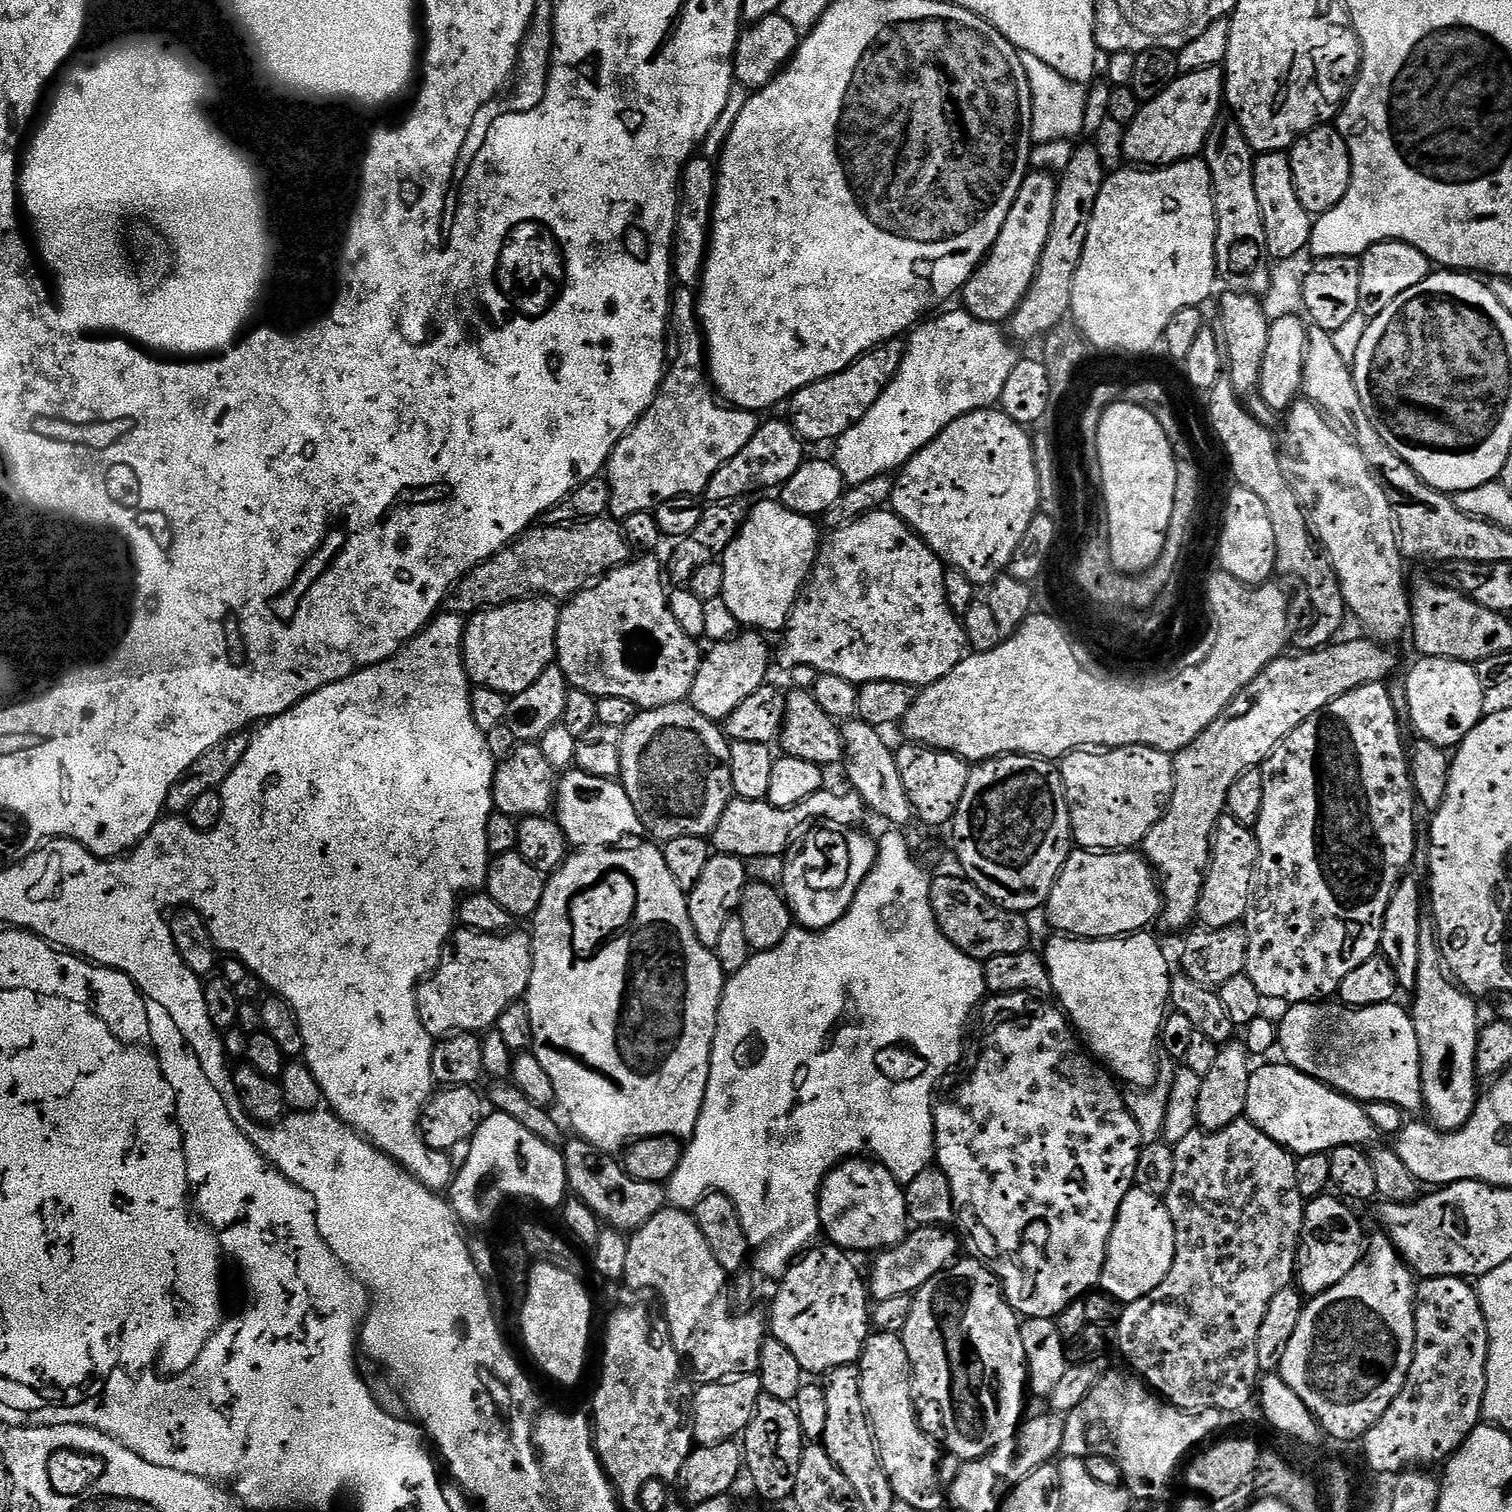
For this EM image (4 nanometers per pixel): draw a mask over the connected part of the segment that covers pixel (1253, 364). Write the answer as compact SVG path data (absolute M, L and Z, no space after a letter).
M1231 290L1225 291L1225 293L1225 296L1220 300L1218 334L1222 339L1223 347L1226 349L1226 374L1234 386L1237 396L1248 398L1260 386L1262 358L1266 358L1270 316L1264 313L1264 308L1260 305L1263 303L1257 297Z

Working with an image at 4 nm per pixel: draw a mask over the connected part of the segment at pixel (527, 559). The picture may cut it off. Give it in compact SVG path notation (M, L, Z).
M599 516L563 526L540 527L529 528L485 564L466 573L448 592L443 611L467 618L484 608L497 608L529 596L564 602L606 573L629 563L630 549L621 521Z

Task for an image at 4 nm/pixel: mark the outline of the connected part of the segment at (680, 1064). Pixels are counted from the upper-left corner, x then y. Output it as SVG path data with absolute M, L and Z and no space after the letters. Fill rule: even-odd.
M655 843L652 844L640 844L637 848L613 846L573 851L547 877L542 902L530 920L532 973L526 993L532 1031L530 1051L536 1055L538 1062L542 1062L550 1082L554 1082L556 1104L568 1111L568 1120L576 1127L575 1135L609 1154L619 1153L633 1141L649 1136L692 1137L710 1078L712 1043L726 979L726 973L722 970L715 951L704 948L702 942L698 942L698 934L694 934L694 926L690 926L688 897L680 889L678 882L674 882L674 874L670 874L670 869L666 866L663 851Z

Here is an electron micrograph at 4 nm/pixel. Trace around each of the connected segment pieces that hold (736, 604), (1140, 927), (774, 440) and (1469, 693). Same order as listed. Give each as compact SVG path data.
M775 499L751 505L748 515L744 518L744 525L740 527L734 542L730 542L722 557L725 581L722 584L721 596L730 609L730 614L734 614L737 625L761 634L783 633L784 627L788 625L790 610L798 594L804 589L804 583L812 573L816 553L820 550L822 532L818 524L816 529L816 524L817 521L813 517L794 514L794 510L786 510L786 506L782 506Z
M1073 850L1068 856L1068 861L1062 866L1058 878L1052 887L1052 893L1046 905L1048 920L1053 924L1057 933L1077 940L1111 940L1131 936L1133 932L1142 932L1149 927L1152 919L1159 917L1162 912L1162 897L1158 877L1151 864L1144 859L1143 855L1136 850Z
M787 419L768 420L765 424L763 421L757 427L754 438L750 438L750 442L746 442L746 446L742 446L742 450L738 450L738 454L734 454L734 458L723 464L714 478L710 478L707 503L731 504L733 500L748 498L751 492L764 492L767 488L779 489L781 484L785 484L793 476L794 470L804 464L804 448L806 449L805 441L801 440Z
M1426 656L1417 659L1417 664L1403 681L1408 699L1407 719L1416 727L1415 735L1422 740L1434 742L1434 746L1445 750L1455 749L1478 722L1484 719L1484 697L1486 691L1478 680L1475 667L1460 660L1447 660Z

